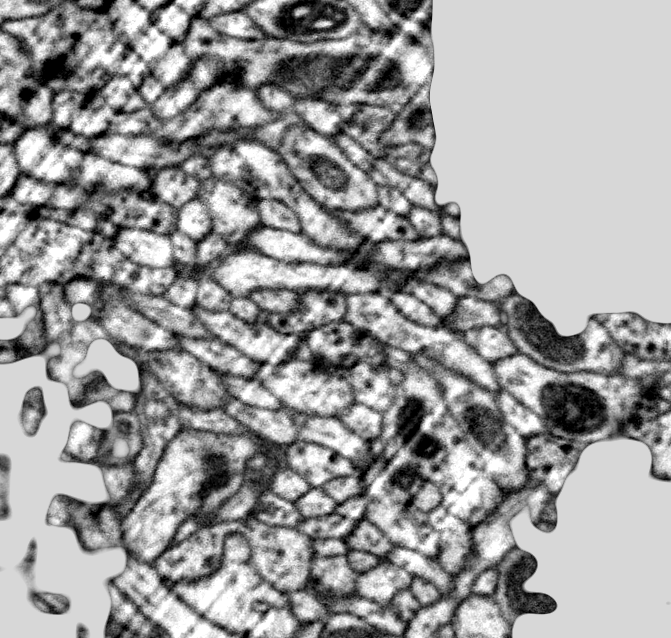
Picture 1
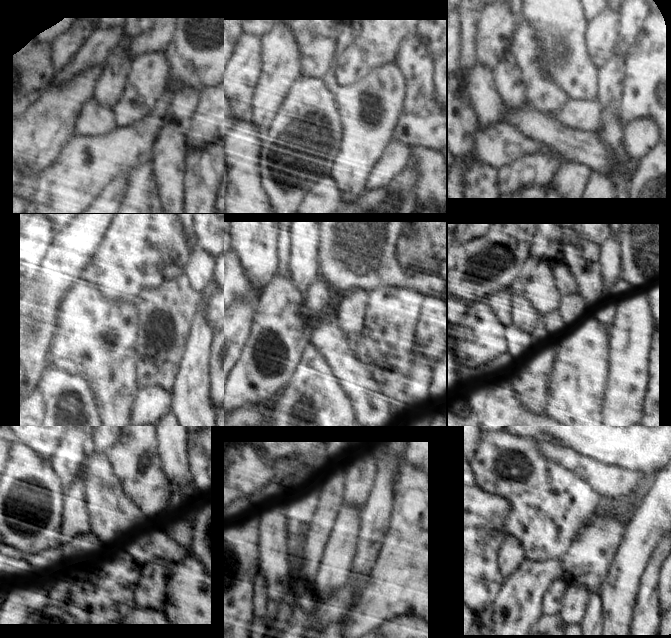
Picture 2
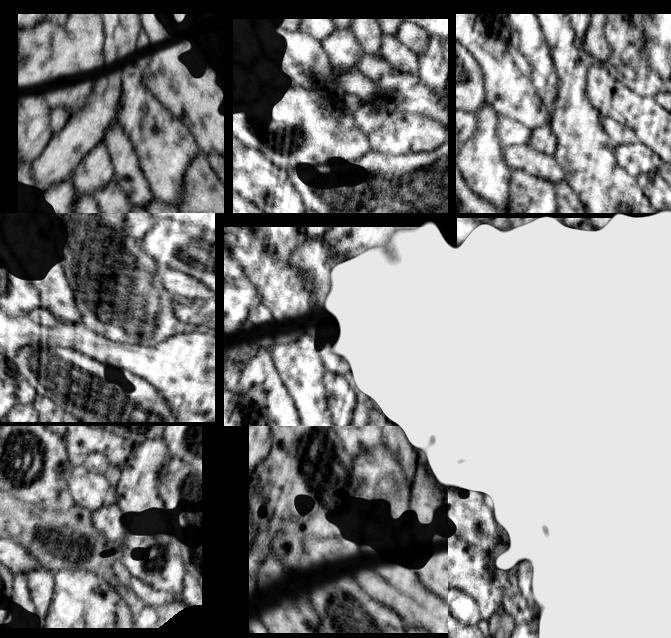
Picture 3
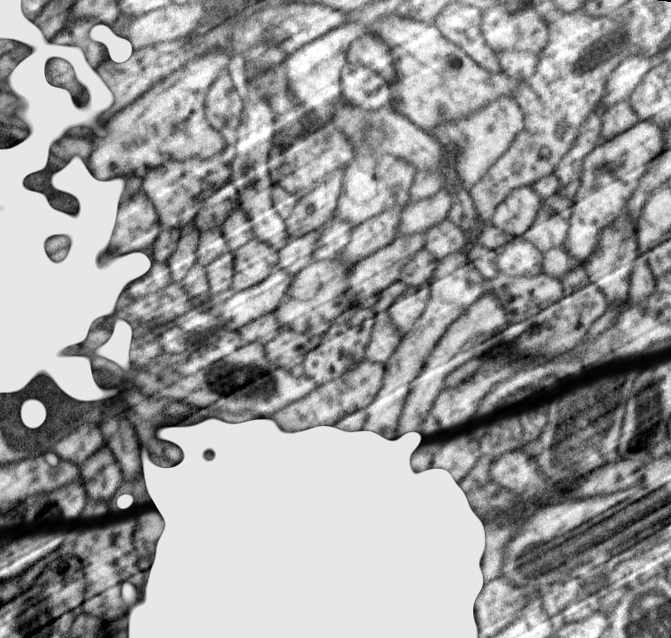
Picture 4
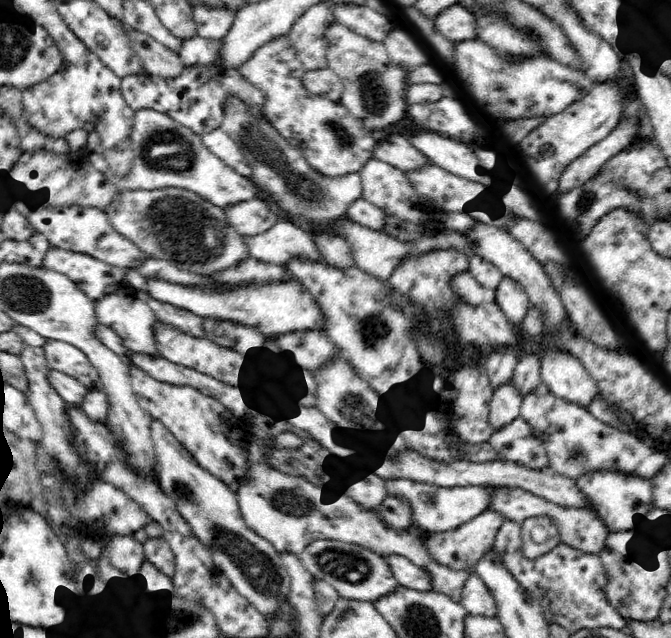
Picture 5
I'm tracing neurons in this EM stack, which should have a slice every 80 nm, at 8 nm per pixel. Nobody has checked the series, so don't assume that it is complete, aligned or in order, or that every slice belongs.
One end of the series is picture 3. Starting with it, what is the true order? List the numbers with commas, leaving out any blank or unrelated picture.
3, 4, 1, 5, 2

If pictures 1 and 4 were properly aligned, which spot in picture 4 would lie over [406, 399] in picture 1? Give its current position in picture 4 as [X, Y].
[270, 370]

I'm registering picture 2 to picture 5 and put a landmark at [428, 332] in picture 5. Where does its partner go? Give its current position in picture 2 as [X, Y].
[291, 403]

